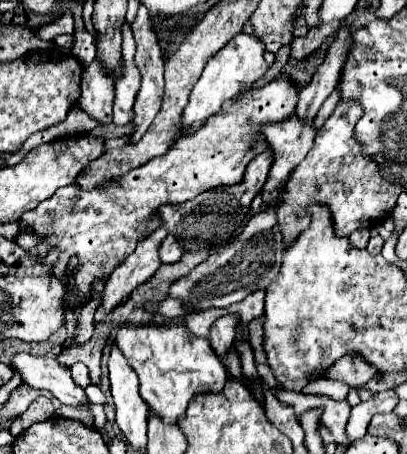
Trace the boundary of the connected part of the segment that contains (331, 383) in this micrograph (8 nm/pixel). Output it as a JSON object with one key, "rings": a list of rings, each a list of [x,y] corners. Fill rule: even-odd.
{"rings":[[[327,378],[315,380],[313,384],[305,384],[305,388],[303,388],[305,394],[323,394],[323,396],[329,396],[335,400],[347,398],[347,394],[351,390],[359,390],[359,388],[351,388],[351,386],[345,386],[345,382],[335,382],[335,380],[327,380]]]}

